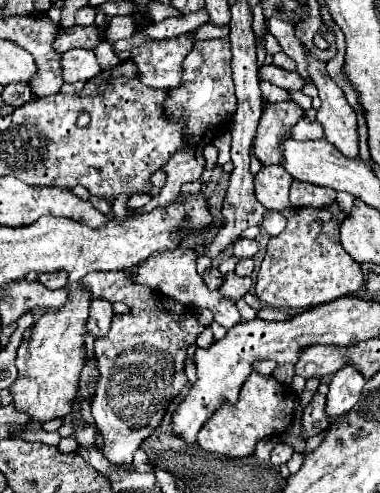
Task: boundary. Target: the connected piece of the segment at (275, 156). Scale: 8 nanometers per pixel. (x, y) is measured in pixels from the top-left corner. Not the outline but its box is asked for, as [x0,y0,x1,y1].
[255,102,305,164]

